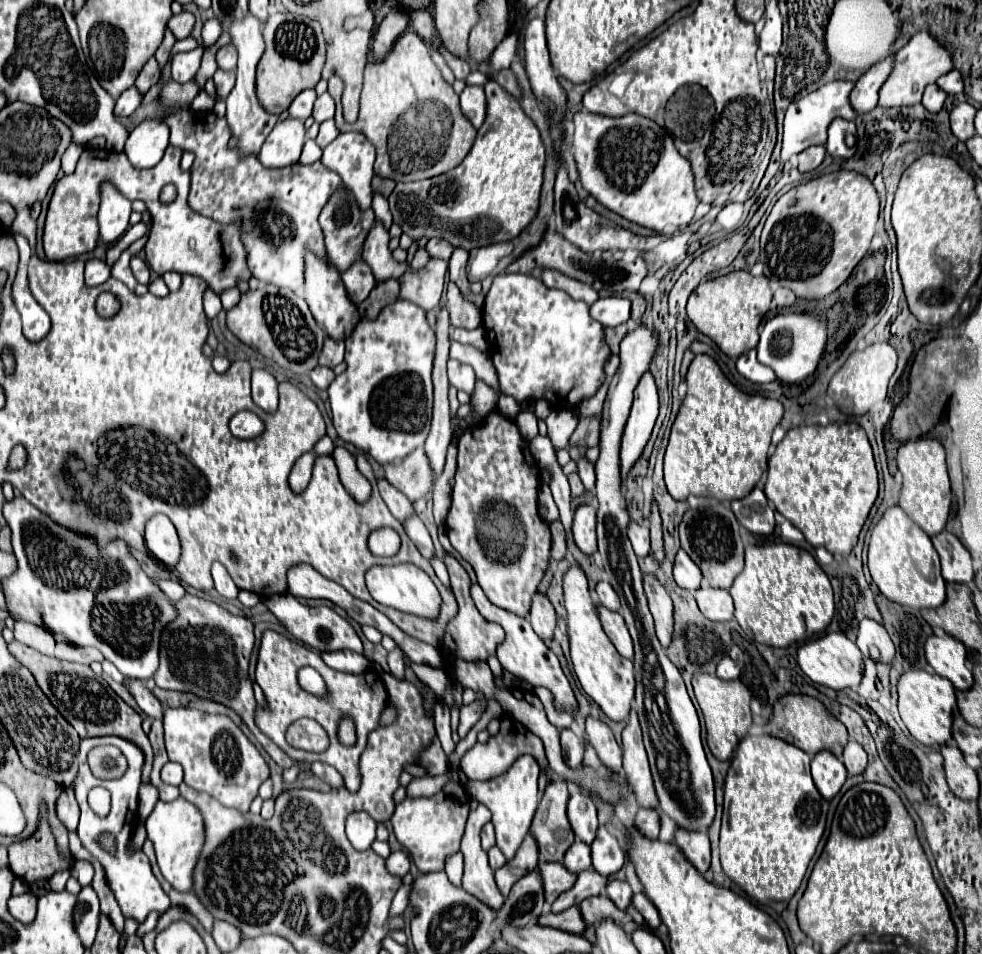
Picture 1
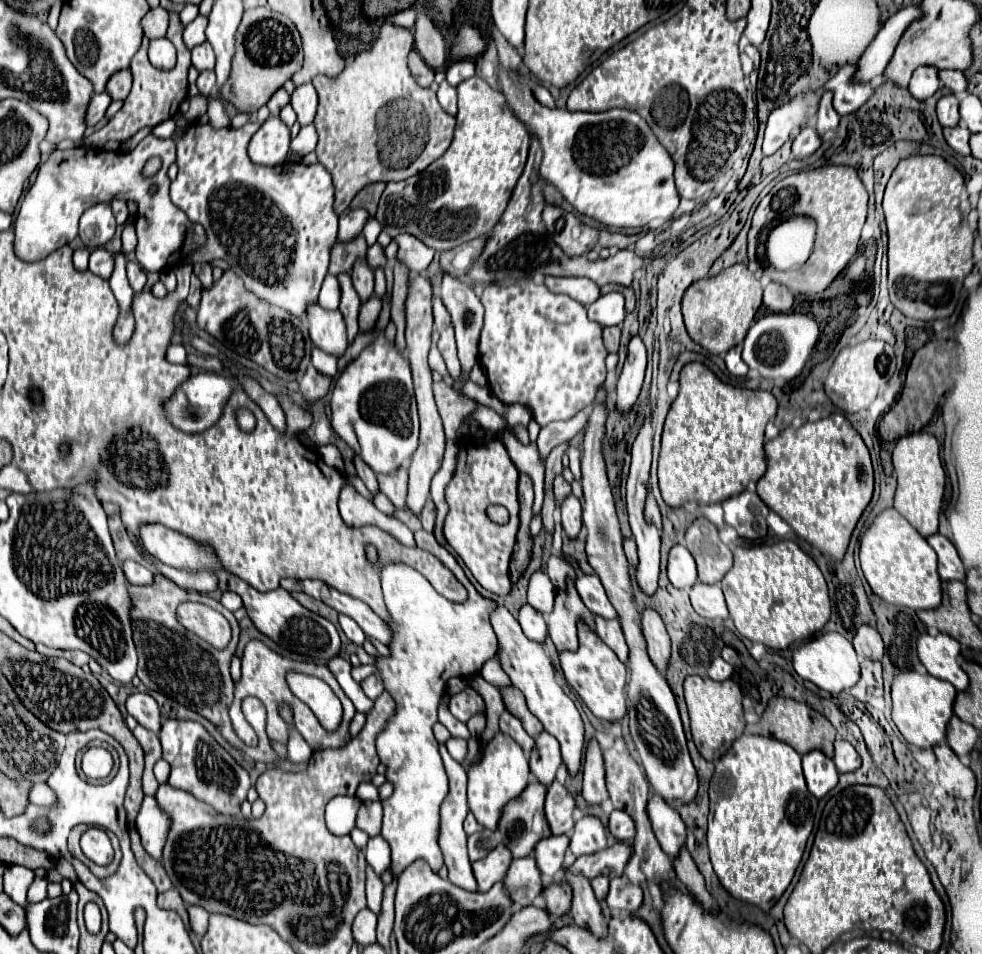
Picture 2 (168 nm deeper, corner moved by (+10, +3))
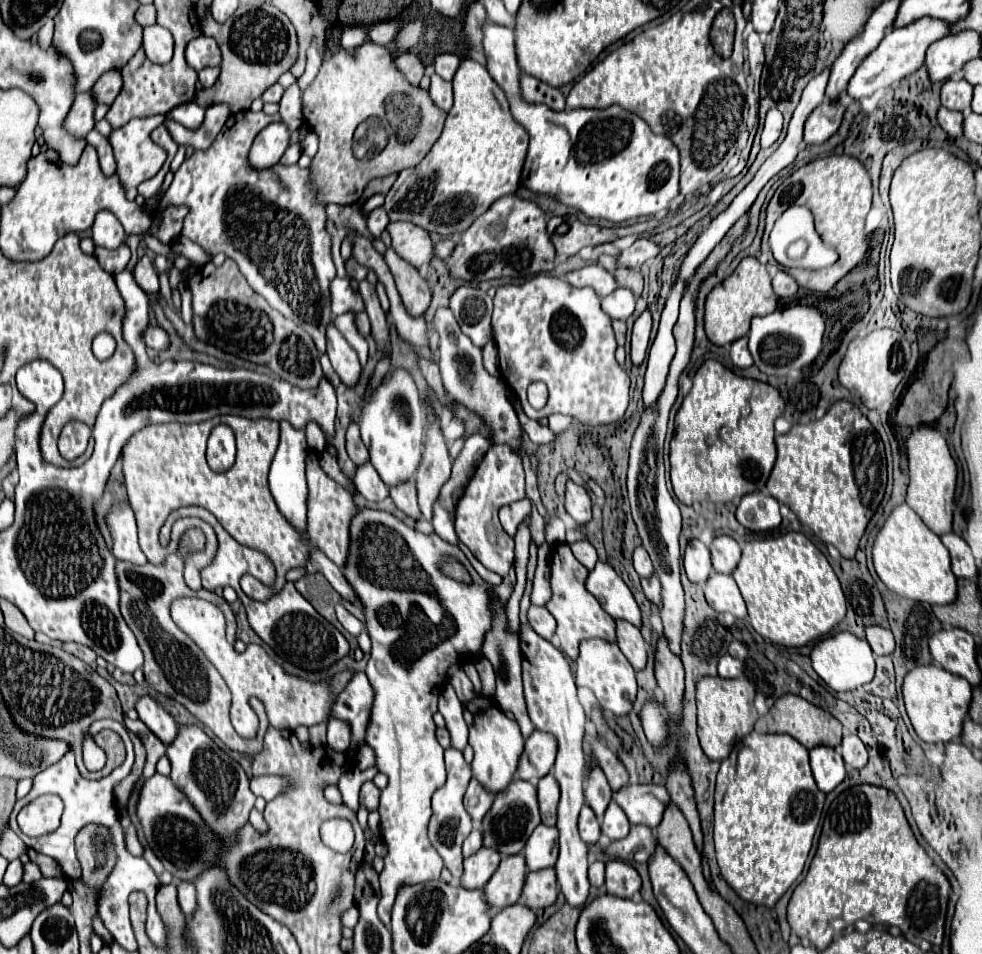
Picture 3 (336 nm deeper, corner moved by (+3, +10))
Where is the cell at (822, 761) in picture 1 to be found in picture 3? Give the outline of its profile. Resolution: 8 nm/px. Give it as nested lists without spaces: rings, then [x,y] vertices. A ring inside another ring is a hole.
[[[816,746],[810,750],[812,774],[822,792],[832,792],[846,776],[842,756],[830,746]]]

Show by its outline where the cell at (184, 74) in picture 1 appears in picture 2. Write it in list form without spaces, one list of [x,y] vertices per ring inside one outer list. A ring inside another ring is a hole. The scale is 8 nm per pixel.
[[[151,39],[149,41],[149,61],[157,69],[173,69],[175,67],[175,47],[171,41],[163,39]]]

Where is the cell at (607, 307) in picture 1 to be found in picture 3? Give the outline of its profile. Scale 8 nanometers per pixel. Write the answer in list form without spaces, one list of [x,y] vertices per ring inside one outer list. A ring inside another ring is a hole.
[[[616,288],[612,294],[602,298],[602,310],[610,318],[626,320],[632,316],[636,306],[636,297],[628,288]]]

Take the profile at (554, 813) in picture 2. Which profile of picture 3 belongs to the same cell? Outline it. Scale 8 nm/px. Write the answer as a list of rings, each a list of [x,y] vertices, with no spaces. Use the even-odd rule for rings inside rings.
[[[548,774],[538,782],[538,802],[540,802],[540,814],[542,824],[554,826],[556,812],[558,812],[558,782],[554,782],[554,774]]]

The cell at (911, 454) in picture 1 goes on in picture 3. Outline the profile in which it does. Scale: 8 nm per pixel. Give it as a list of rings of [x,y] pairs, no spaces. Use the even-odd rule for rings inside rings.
[[[922,426],[912,430],[906,440],[906,456],[908,456],[908,494],[906,504],[926,522],[926,526],[934,534],[946,534],[952,530],[952,504],[954,504],[954,490],[956,490],[956,464],[950,456],[948,442],[944,434],[936,428]]]

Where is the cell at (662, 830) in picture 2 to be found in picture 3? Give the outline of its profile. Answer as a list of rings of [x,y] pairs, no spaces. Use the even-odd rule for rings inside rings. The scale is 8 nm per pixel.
[[[628,784],[612,798],[622,806],[630,824],[644,824],[652,830],[658,828],[666,806],[672,802],[664,784]]]

